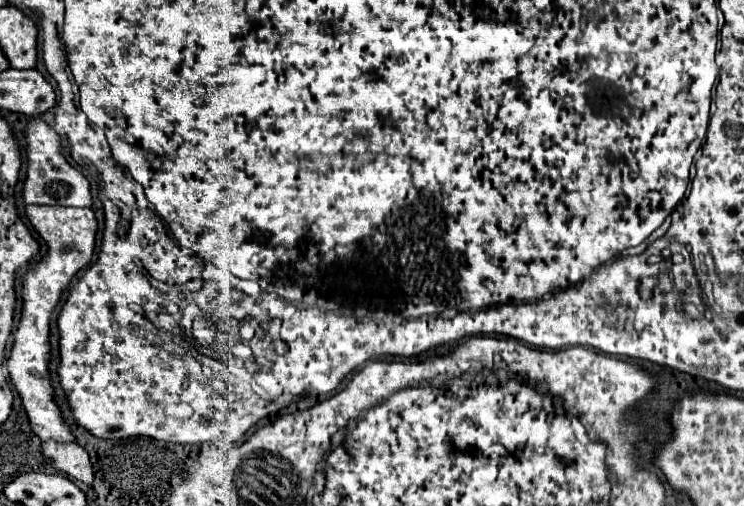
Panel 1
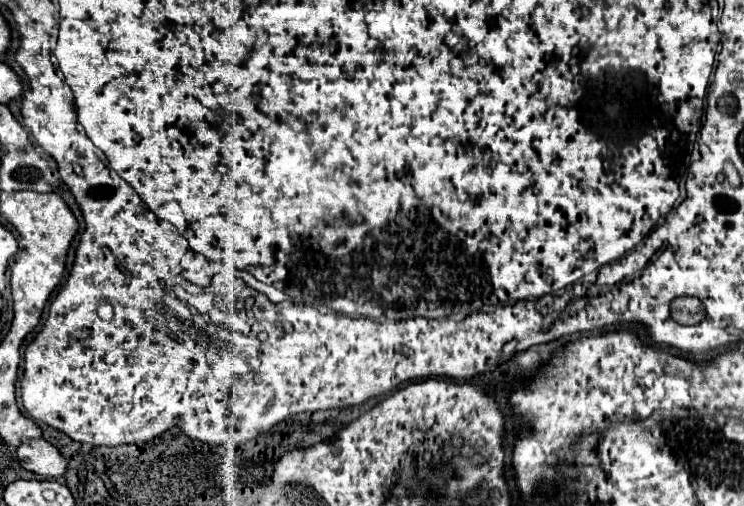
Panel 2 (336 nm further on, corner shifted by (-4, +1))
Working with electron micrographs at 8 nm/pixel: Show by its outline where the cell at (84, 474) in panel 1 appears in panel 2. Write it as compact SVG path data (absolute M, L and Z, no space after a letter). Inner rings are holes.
M43 438L23 440L23 444L17 448L17 458L25 470L49 478L61 478L69 468L63 454Z

